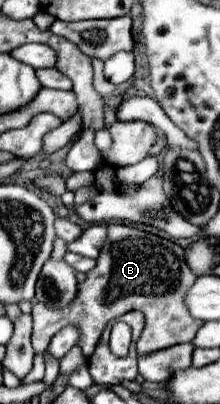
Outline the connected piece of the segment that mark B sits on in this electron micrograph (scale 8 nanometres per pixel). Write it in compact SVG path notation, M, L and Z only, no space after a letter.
M124 224L108 226L108 236L96 260L96 266L86 274L86 280L78 284L76 298L62 310L48 310L40 302L34 304L32 346L35 354L44 352L52 336L62 328L76 326L80 330L78 346L82 354L90 358L106 324L130 310L140 310L146 316L144 332L138 338L140 354L148 354L152 350L176 346L182 342L192 342L196 330L204 324L202 320L192 318L188 308L184 308L184 292L188 292L194 280L196 276L188 268L180 244Z

